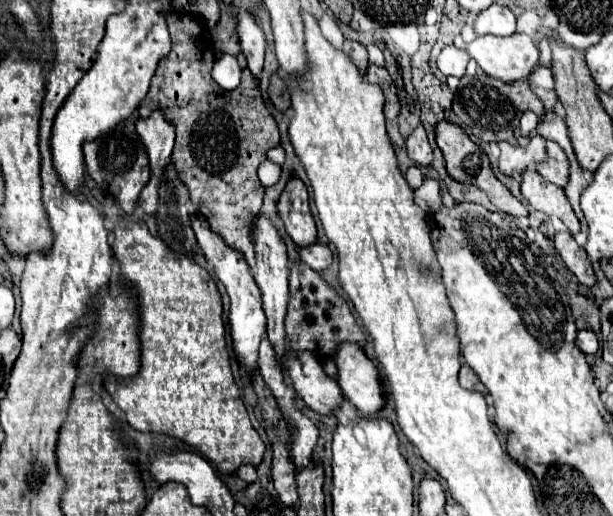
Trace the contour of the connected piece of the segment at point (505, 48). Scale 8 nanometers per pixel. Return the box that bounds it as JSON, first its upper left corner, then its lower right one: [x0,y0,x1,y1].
[464,34,538,82]

